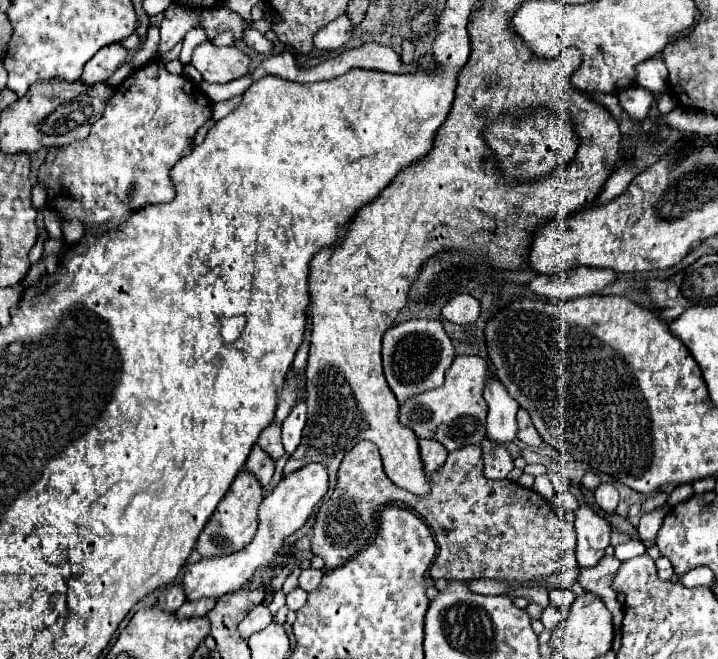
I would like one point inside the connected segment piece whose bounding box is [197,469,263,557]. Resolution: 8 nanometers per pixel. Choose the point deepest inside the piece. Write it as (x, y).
(233, 524)

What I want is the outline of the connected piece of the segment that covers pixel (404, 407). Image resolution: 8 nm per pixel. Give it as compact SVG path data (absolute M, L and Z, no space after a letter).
M459 355L453 359L445 373L445 383L439 389L419 393L399 403L399 421L411 427L419 439L435 439L451 453L465 445L479 445L485 439L485 415L487 403L483 399L483 387L491 375L489 363L481 357Z

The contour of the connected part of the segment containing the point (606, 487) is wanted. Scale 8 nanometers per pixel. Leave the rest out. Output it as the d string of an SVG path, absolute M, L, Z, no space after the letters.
M601 483L595 489L595 503L605 511L605 513L613 513L617 503L619 503L619 493L611 483Z

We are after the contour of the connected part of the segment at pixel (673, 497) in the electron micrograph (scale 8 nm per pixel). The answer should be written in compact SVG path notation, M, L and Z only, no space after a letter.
M677 485L677 487L671 491L671 495L669 495L669 499L667 499L667 505L673 507L673 505L685 501L685 499L687 499L687 485Z

